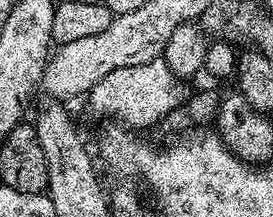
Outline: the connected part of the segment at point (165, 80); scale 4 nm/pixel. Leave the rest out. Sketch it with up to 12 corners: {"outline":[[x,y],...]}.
{"outline":[[163,57],[102,76],[86,95],[100,118],[137,132],[181,109]]}

